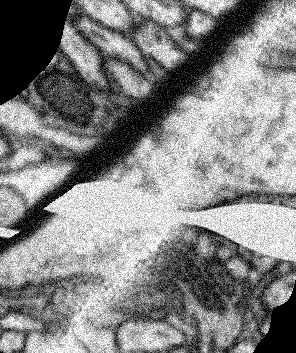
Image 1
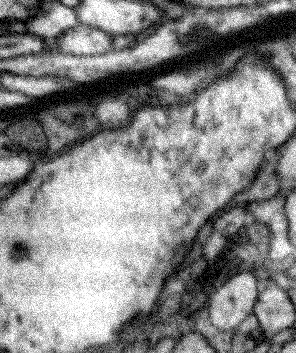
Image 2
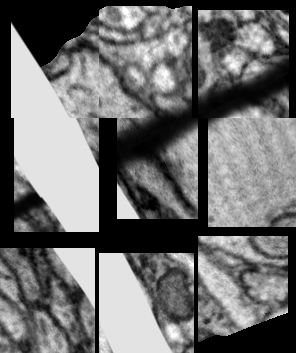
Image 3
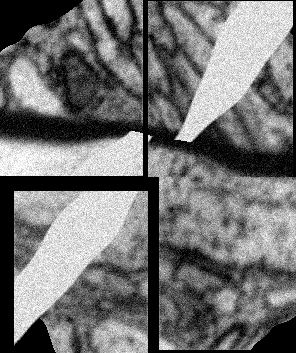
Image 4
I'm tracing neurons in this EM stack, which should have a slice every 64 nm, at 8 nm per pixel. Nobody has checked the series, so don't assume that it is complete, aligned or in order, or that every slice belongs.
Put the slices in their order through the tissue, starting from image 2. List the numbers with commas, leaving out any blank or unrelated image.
2, 4, 3, 1

